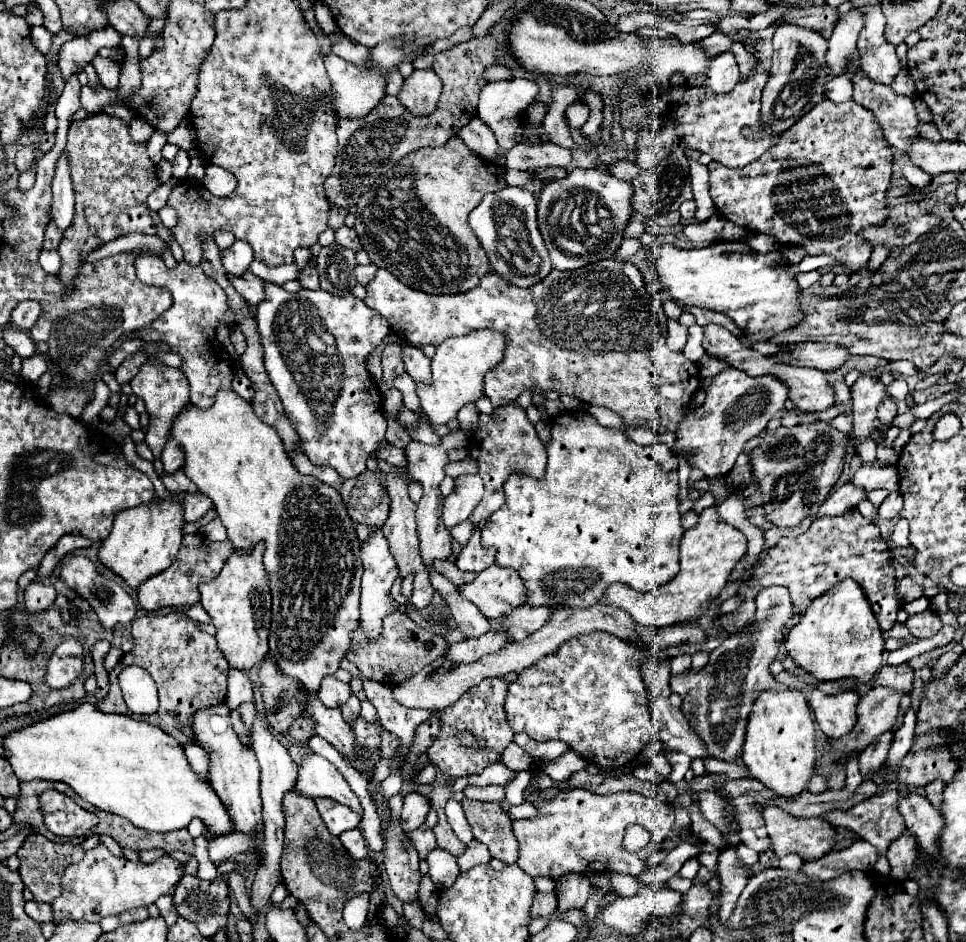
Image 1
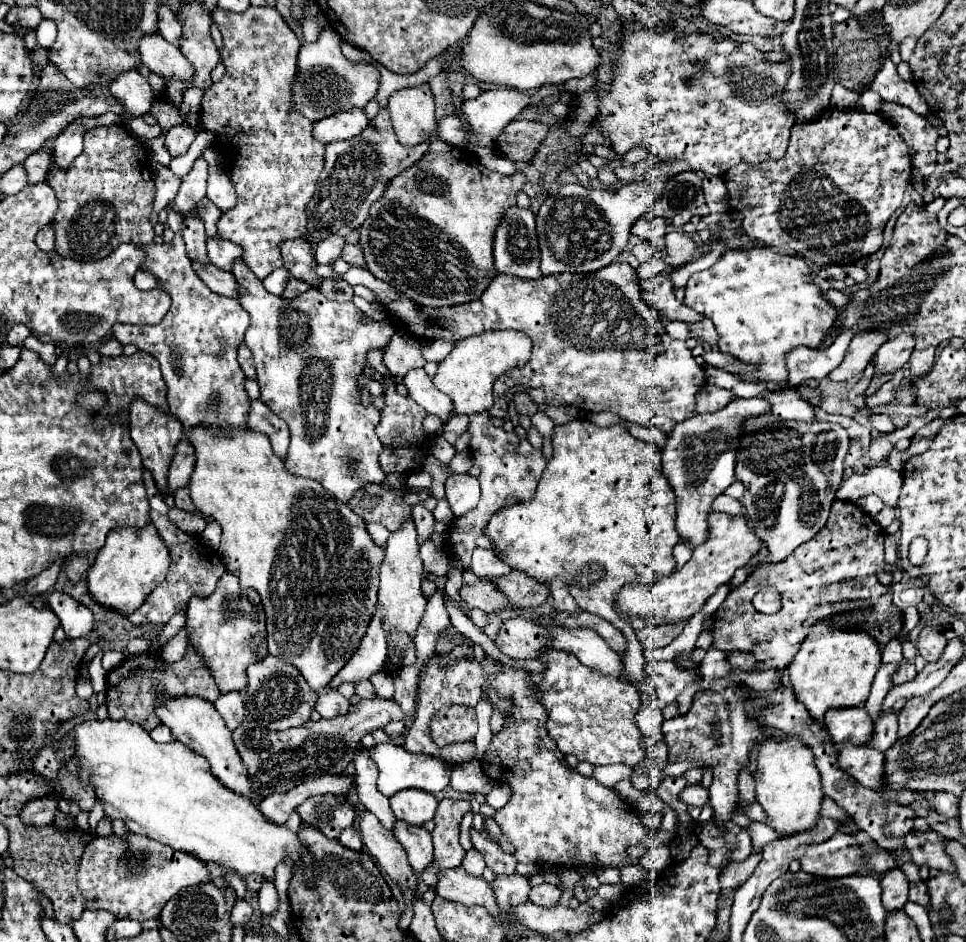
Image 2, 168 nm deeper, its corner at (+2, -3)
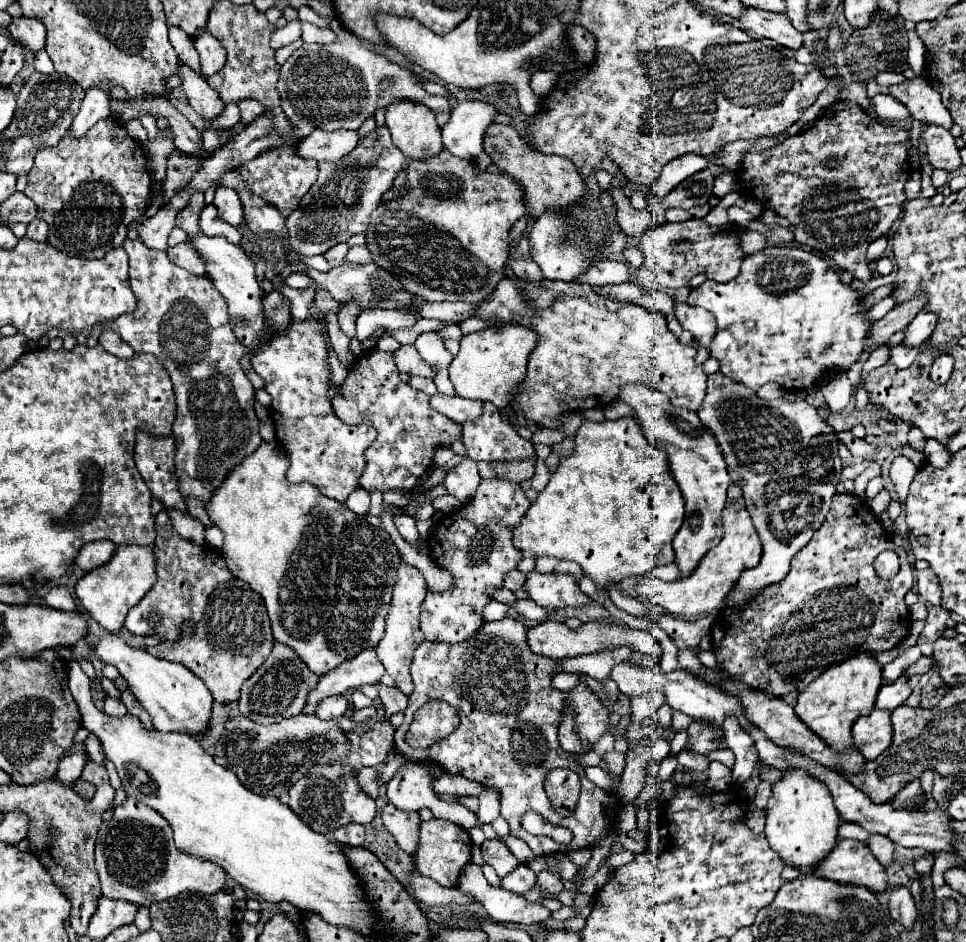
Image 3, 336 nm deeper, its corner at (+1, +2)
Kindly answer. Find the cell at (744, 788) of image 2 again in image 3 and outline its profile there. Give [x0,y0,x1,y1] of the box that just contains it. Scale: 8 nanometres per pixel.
[722,718,758,784]

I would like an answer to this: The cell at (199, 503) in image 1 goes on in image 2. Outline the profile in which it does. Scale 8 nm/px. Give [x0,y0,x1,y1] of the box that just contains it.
[169,507,207,535]

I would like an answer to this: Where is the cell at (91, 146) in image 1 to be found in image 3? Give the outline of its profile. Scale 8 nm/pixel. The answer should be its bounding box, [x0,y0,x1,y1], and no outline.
[24,118,152,258]

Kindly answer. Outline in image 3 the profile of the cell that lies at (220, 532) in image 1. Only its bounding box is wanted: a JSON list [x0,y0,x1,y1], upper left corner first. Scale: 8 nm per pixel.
[206,526,224,548]

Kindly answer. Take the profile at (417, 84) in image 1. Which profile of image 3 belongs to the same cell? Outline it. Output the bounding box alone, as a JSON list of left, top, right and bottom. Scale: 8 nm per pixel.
[386,98,442,160]

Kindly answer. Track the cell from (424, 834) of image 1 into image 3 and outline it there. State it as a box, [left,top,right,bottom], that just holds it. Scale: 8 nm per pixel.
[382,804,420,856]

